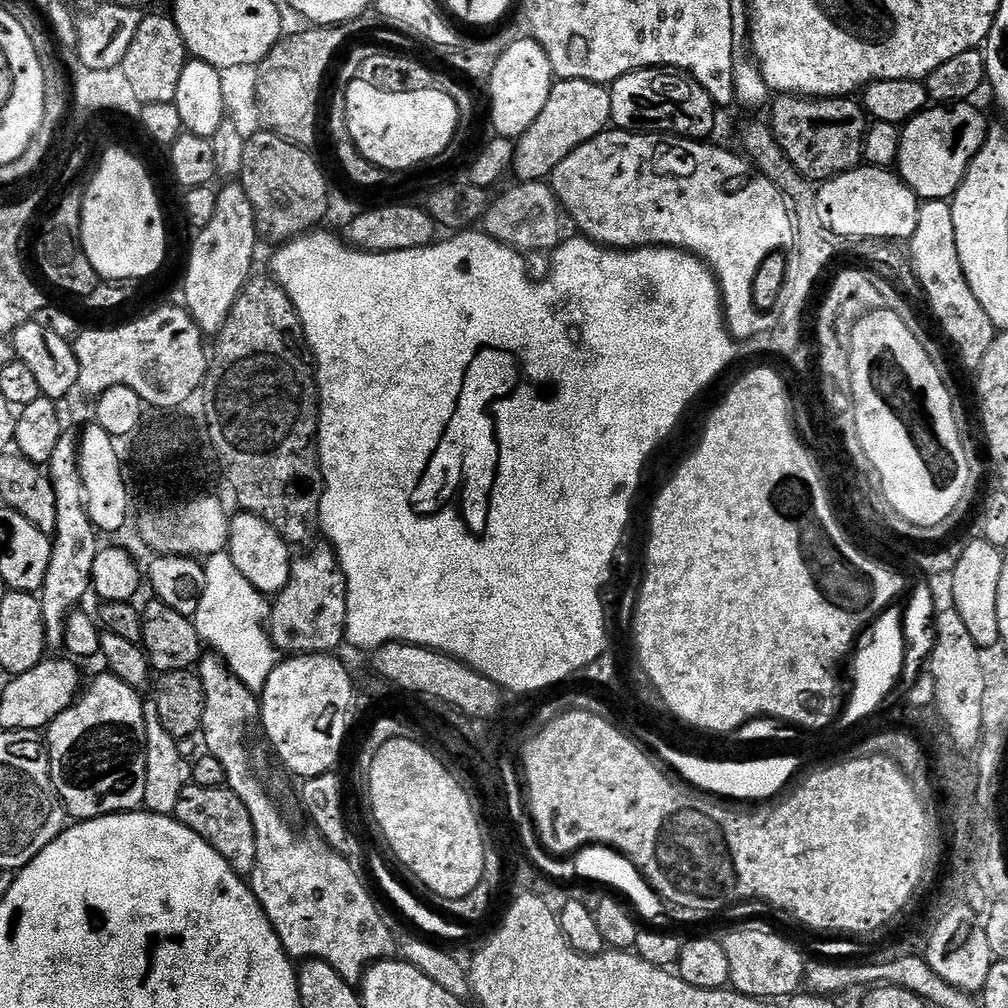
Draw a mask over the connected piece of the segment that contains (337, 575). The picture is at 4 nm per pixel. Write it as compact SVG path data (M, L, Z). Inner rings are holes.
M313 547L311 550L308 550L308 551L313 550L313 552L308 552L308 553L305 554L305 556L297 555L295 557L295 559L293 559L292 569L290 570L290 578L286 582L286 586L282 589L282 591L276 593L276 595L274 597L274 603L271 605L270 633L271 633L272 643L274 643L276 648L279 649L279 651L281 653L284 653L284 654L299 654L299 655L302 655L302 656L313 656L315 652L322 652L322 653L325 653L325 654L332 654L332 653L335 653L337 651L336 647L338 647L339 644L341 646L341 645L343 645L345 643L346 625L348 623L348 597L350 595L350 576L349 576L349 573L345 572L342 565L340 565L340 557L336 555L335 551L333 551L333 549L331 547L316 548L316 549L315 548L316 547Z

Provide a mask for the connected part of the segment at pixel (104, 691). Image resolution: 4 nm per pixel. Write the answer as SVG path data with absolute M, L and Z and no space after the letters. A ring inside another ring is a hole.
M105 674L67 708L46 729L48 750L52 757L52 782L73 821L93 820L99 816L116 816L119 812L134 812L146 798L147 730L143 718L145 701L141 693L120 678Z

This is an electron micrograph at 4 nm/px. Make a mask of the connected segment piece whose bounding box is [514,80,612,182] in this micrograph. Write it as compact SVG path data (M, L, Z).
M556 80L546 102L546 110L542 110L534 126L530 126L530 130L526 130L526 134L519 137L514 172L524 182L543 181L551 177L558 162L562 162L566 154L590 142L590 138L605 131L611 124L610 91L605 85L585 80Z

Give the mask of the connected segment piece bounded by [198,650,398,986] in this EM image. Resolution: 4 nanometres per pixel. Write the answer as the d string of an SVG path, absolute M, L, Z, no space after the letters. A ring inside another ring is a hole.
M208 650L203 653L200 657L198 663L198 675L200 681L202 682L202 690L206 694L206 714L204 715L204 726L203 734L206 738L206 746L208 747L209 753L214 757L218 758L224 766L226 766L226 774L228 775L227 787L231 788L232 791L239 794L242 798L242 802L246 802L246 808L250 810L250 816L254 818L254 832L256 834L256 841L258 842L258 858L256 859L256 865L254 870L250 873L250 887L252 893L258 898L258 902L264 908L265 914L270 918L270 922L274 926L274 930L278 934L278 938L282 942L282 946L288 952L288 955L292 957L293 961L303 962L306 960L321 960L326 962L330 966L334 966L334 970L338 970L338 974L342 974L342 978L346 978L346 982L353 986L359 985L363 981L364 975L368 973L368 969L372 965L378 963L379 960L387 960L393 955L392 952L397 951L398 940L396 944L396 936L392 933L392 928L390 925L384 921L384 916L380 913L380 908L376 905L376 900L374 897L368 893L368 888L364 885L364 880L362 877L356 873L357 865L353 861L349 860L347 856L341 856L339 852L336 852L332 848L328 847L324 843L323 839L317 838L315 835L303 836L290 821L284 817L284 812L282 809L276 805L276 800L274 797L268 793L268 788L266 785L260 781L260 776L258 773L252 769L252 756L248 753L248 720L253 720L253 722L259 721L260 718L260 701L258 699L257 693L252 692L247 688L246 685L241 682L238 677L231 672L230 666L224 661L224 657L219 653Z

